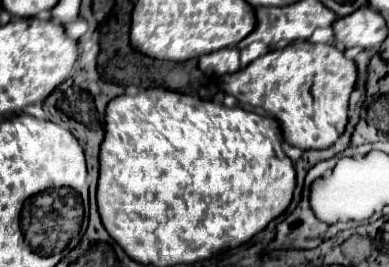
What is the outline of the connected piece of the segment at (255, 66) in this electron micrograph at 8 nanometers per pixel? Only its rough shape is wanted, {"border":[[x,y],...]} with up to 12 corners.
{"border":[[291,43],[223,81],[283,139],[327,149],[357,67],[335,45]]}

